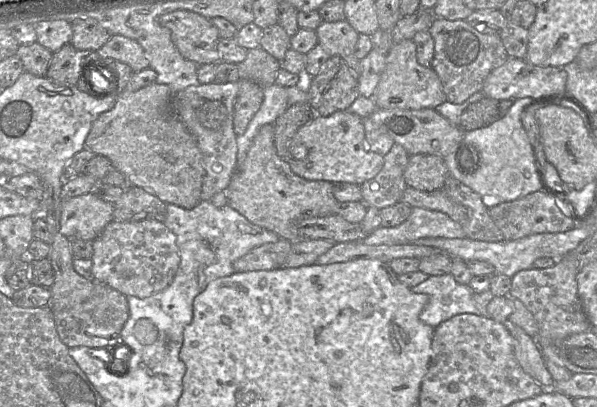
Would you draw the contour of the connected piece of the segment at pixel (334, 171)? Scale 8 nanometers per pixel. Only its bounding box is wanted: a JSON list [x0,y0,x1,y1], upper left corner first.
[286,110,384,185]

